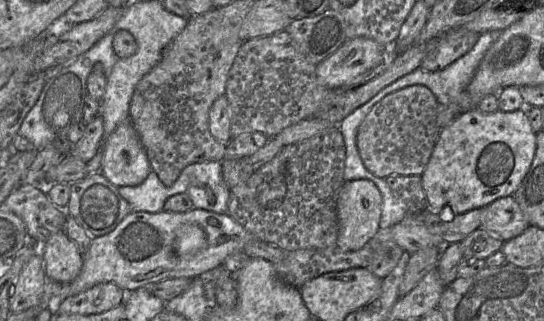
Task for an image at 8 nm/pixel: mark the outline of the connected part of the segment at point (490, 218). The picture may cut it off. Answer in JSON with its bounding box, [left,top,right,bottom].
[480,195,528,242]

